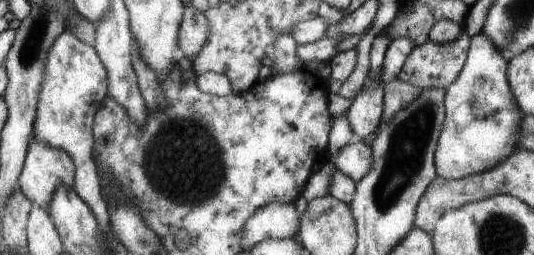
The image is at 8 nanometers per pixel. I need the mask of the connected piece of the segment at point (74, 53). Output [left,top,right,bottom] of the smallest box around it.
[32,26,110,230]

